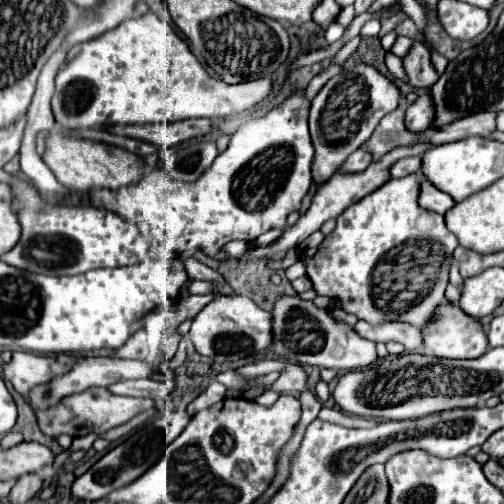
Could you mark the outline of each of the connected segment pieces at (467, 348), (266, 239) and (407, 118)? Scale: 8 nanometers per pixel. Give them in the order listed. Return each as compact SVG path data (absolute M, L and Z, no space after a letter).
M448 300L442 302L436 320L424 328L424 346L426 346L426 354L436 358L452 358L452 360L480 358L484 356L484 352L488 352L488 340L482 324L472 320L458 306L452 306Z
M270 230L270 232L264 232L264 234L256 240L256 246L258 246L258 248L264 248L264 246L274 244L274 242L282 236L282 232L284 232L284 230Z
M422 94L416 98L416 102L412 102L408 108L406 108L406 114L404 114L404 124L408 126L410 132L422 132L424 128L430 126L430 122L434 120L434 114L432 114L432 98L428 94Z

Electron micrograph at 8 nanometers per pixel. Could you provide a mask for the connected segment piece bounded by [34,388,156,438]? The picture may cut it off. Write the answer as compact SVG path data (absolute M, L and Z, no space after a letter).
M88 388L80 394L66 396L64 400L60 400L60 404L56 408L48 408L48 412L34 410L34 414L36 414L40 430L46 436L58 438L62 434L68 434L68 436L76 438L76 436L86 436L86 434L102 434L114 426L126 424L136 414L148 412L154 406L156 406L156 402L148 400L148 398L126 398L126 396L116 396L116 394L108 392L106 388Z

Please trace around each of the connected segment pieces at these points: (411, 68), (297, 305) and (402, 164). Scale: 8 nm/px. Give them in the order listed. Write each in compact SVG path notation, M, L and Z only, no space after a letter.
M414 42L414 48L404 58L404 68L410 84L416 88L432 88L432 84L440 78L430 62L430 50L422 42Z
M298 296L278 298L274 310L274 352L296 364L310 364L318 368L334 368L342 372L352 372L360 368L370 368L376 364L376 344L360 338L350 326L336 322L328 310L316 308L312 302L300 300Z
M420 156L418 158L404 158L404 160L398 160L394 166L392 166L392 178L402 178L406 174L414 174L418 172L420 168Z

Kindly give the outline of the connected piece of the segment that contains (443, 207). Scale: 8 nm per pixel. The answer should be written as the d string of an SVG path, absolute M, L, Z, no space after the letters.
M420 178L418 204L420 204L424 210L432 210L432 212L444 214L448 208L454 206L454 200L452 200L448 194L440 192L436 186L432 186L426 178Z

